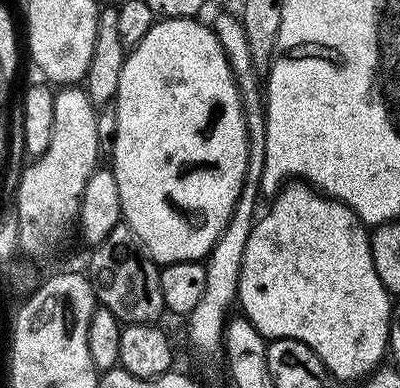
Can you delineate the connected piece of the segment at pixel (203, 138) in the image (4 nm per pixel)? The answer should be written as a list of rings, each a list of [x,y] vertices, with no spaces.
[[[168,17],[155,20],[144,39],[125,54],[123,69],[120,71],[119,87],[116,96],[116,135],[114,136],[114,152],[112,154],[112,172],[116,179],[116,188],[120,190],[121,220],[140,239],[140,243],[159,266],[171,265],[177,261],[202,261],[210,248],[218,242],[219,235],[226,230],[230,216],[238,202],[238,196],[244,183],[244,175],[248,167],[248,131],[246,116],[240,103],[238,84],[232,79],[232,71],[228,67],[228,59],[224,55],[224,47],[220,47],[220,39],[216,39],[213,28],[209,24],[201,25],[201,20],[193,17]]]

